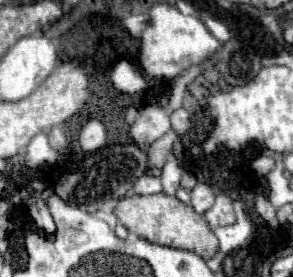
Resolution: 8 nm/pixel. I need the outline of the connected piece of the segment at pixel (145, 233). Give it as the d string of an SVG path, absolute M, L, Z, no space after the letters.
M151 194L151 196L129 196L121 198L115 204L115 214L119 222L139 238L145 238L147 242L169 246L169 248L181 248L199 254L203 260L209 260L217 254L219 244L215 234L211 232L209 224L201 214L197 214L191 206L179 202L175 196L167 194Z

